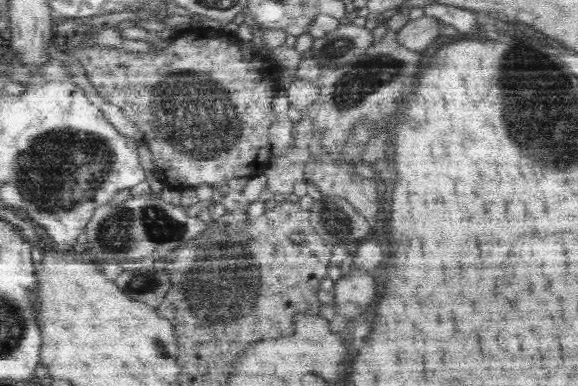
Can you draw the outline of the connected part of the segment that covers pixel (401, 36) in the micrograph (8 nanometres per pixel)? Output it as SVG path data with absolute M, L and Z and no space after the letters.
M422 16L414 20L410 19L397 30L398 45L410 51L424 50L439 35L438 25L442 24L444 24L443 21L435 17Z

